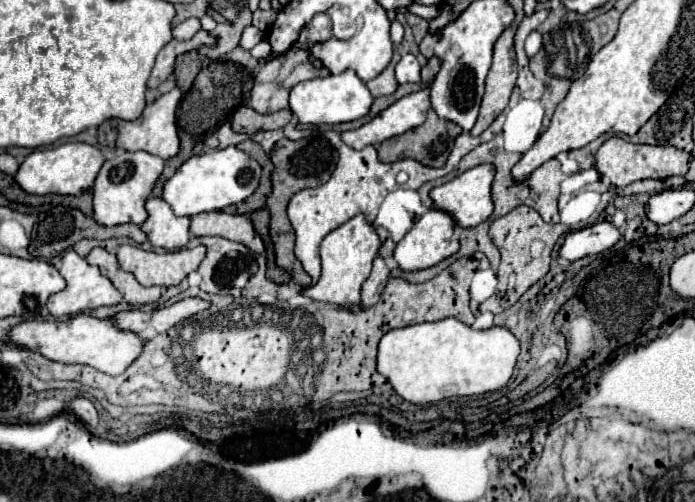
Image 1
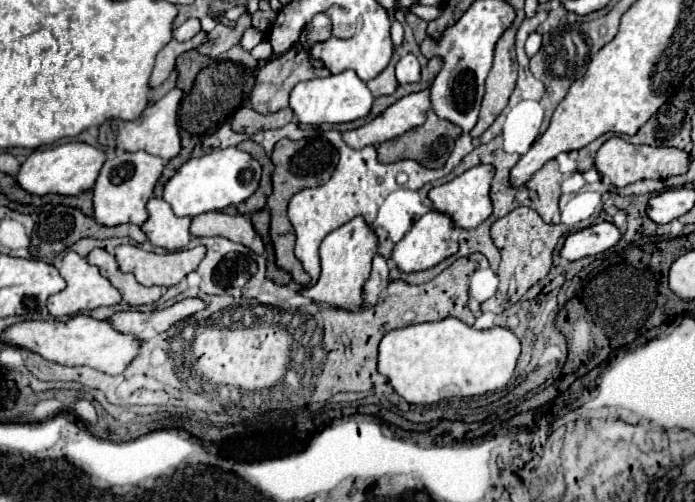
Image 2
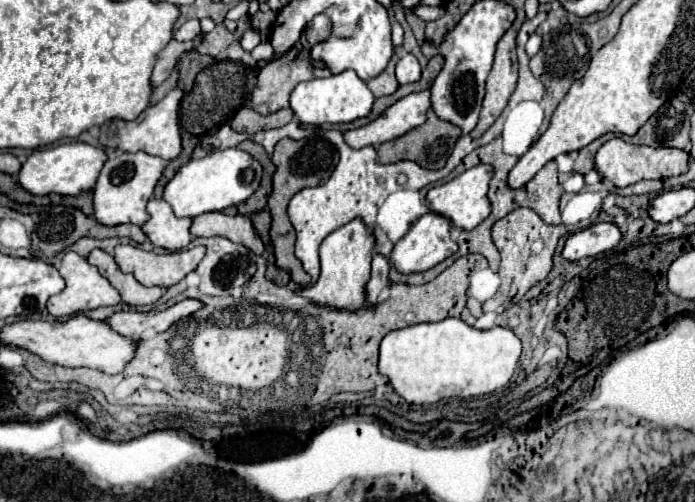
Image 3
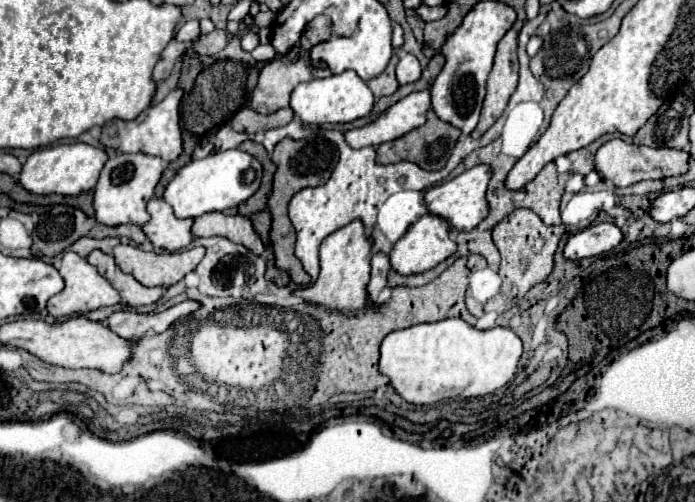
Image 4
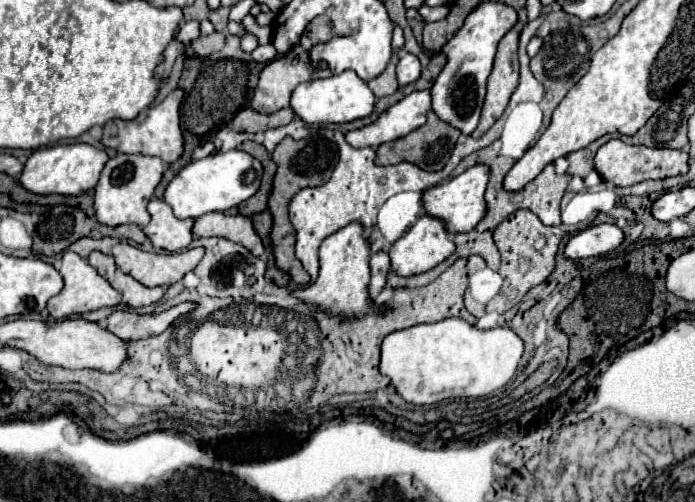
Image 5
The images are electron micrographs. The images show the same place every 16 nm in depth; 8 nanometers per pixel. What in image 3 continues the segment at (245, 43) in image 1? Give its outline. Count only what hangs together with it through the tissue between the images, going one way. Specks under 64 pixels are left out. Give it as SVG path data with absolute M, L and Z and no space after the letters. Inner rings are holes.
M248 28L248 30L244 32L244 36L242 36L240 44L242 44L242 48L244 48L244 50L248 50L248 52L250 52L250 50L254 50L254 48L260 44L260 36L256 36L256 32Z

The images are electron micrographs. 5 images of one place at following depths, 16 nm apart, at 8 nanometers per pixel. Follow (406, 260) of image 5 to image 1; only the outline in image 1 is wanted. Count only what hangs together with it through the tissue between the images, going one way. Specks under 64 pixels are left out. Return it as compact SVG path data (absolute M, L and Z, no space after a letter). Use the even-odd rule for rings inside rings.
M434 208L428 210L420 220L416 220L416 224L408 230L408 234L396 244L392 256L398 262L398 268L404 272L424 270L424 268L430 268L430 266L442 262L444 258L456 254L460 244L454 238L454 230L456 230L456 226L454 226L452 216L448 216L446 212L434 210Z

